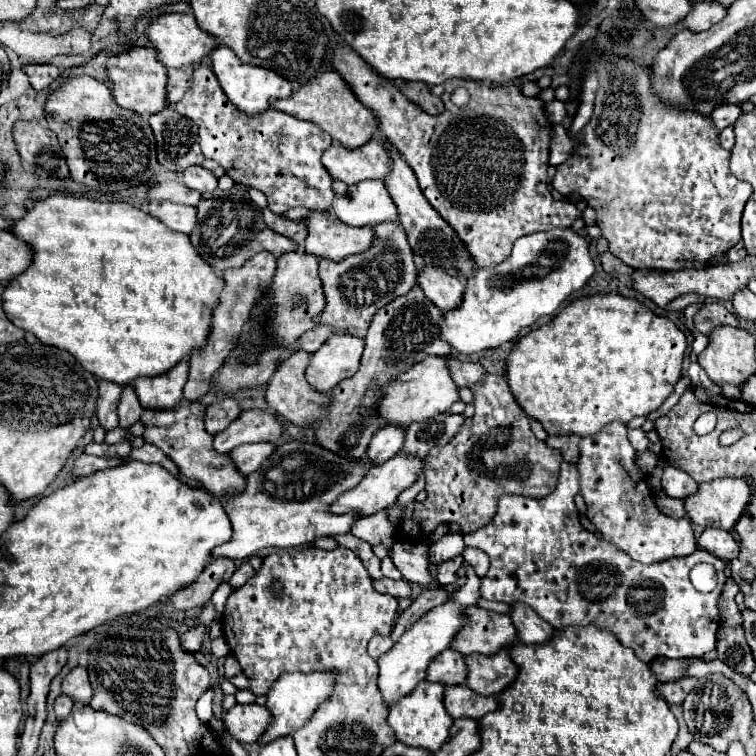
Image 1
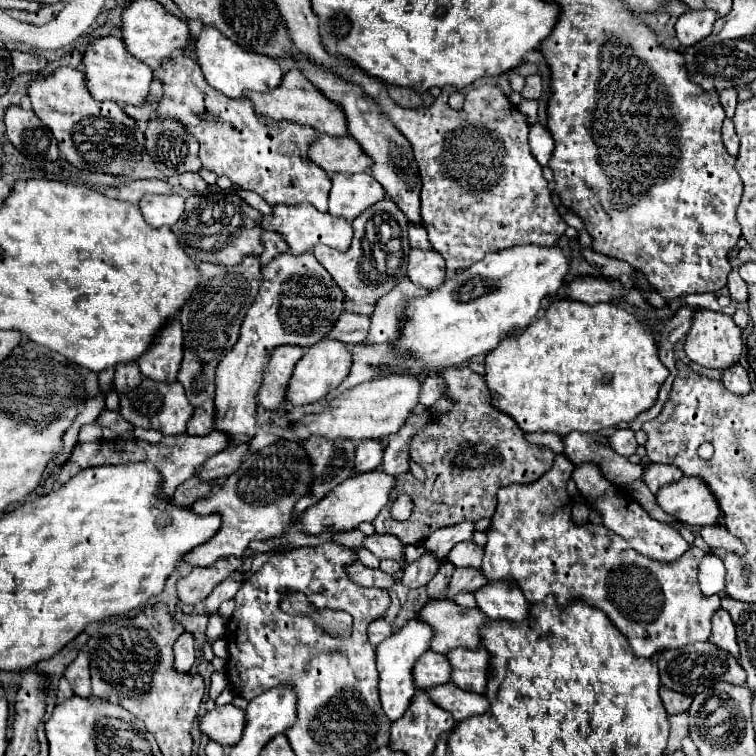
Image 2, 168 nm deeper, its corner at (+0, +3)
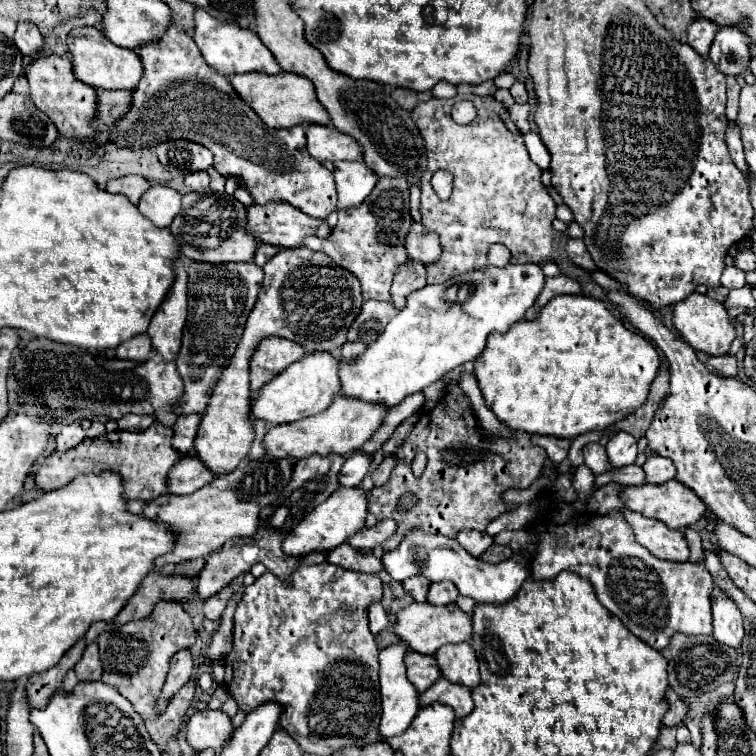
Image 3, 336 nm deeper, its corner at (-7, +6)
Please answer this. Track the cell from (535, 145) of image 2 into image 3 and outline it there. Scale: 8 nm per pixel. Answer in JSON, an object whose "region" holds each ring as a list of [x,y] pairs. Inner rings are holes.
{"region":[[[528,132],[524,136],[524,144],[528,148],[528,154],[530,158],[542,168],[542,170],[548,170],[550,168],[550,152],[548,148],[544,146],[544,142],[540,140],[540,134],[538,132]]]}

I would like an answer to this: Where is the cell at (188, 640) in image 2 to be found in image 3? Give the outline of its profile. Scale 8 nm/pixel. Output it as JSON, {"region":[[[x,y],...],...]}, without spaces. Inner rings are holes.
{"region":[[[188,648],[176,652],[176,656],[172,658],[172,664],[170,664],[170,672],[168,672],[168,678],[166,678],[164,694],[160,696],[160,708],[164,708],[166,700],[172,698],[192,678],[192,670],[194,670],[192,652]]]}

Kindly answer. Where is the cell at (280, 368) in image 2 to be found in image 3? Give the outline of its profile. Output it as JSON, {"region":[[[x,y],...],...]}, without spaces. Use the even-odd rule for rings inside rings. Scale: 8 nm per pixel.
{"region":[[[266,338],[258,344],[250,362],[250,390],[258,392],[264,384],[278,376],[292,362],[304,358],[306,350],[284,338]]]}

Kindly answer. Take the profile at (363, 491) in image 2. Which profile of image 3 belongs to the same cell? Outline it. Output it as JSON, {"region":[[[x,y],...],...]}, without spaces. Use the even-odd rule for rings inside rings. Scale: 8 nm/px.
{"region":[[[338,488],[330,498],[326,498],[320,506],[316,506],[284,540],[282,548],[286,554],[310,554],[312,550],[332,550],[338,544],[346,542],[348,536],[354,536],[360,528],[364,528],[368,516],[368,490],[354,488]]]}

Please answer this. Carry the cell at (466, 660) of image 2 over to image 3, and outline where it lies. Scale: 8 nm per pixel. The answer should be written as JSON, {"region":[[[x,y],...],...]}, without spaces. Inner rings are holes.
{"region":[[[468,642],[444,644],[436,652],[436,660],[442,676],[452,684],[462,684],[468,688],[476,688],[476,684],[480,684],[476,652],[472,652],[472,646]]]}

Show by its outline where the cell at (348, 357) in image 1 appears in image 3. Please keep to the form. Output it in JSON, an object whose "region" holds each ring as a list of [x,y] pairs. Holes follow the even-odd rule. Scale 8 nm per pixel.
{"region":[[[312,352],[306,354],[296,364],[290,364],[284,372],[280,372],[270,384],[266,384],[260,392],[252,394],[252,416],[262,418],[268,424],[286,424],[296,422],[306,416],[314,416],[332,404],[334,396],[340,392],[340,358],[330,352]]]}

